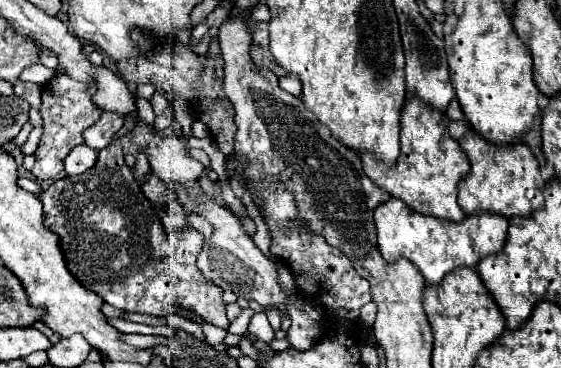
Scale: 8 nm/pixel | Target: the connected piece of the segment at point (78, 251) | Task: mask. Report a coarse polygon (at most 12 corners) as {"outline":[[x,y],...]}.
{"outline":[[124,162],[40,194],[72,276],[114,308],[168,298],[226,330],[224,290]]}

